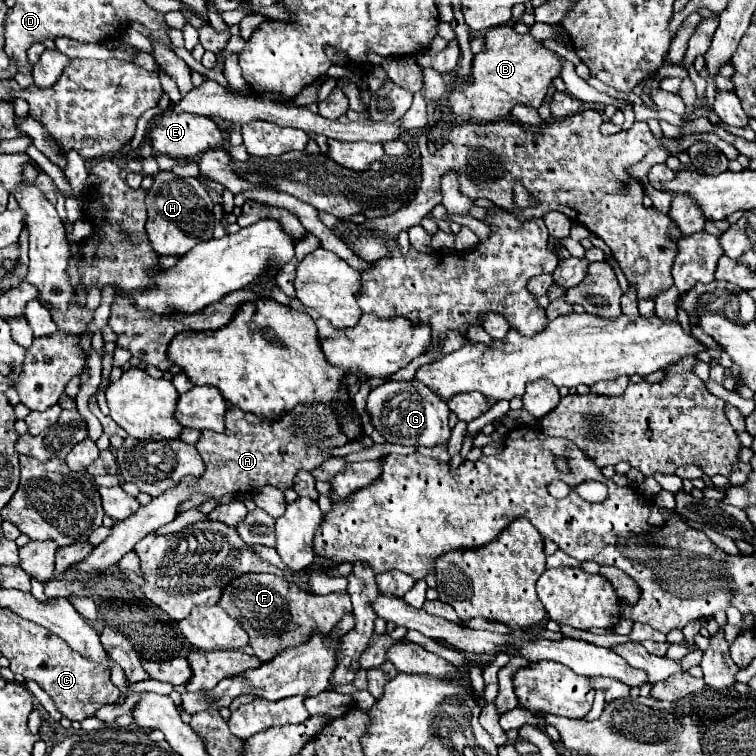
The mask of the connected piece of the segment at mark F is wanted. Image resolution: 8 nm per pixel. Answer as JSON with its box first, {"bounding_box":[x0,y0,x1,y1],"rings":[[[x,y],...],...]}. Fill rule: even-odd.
{"bounding_box":[220,574,352,662],"rings":[[[244,574],[236,578],[236,582],[232,582],[228,590],[224,590],[220,606],[224,606],[224,610],[228,610],[228,614],[236,618],[244,626],[244,630],[250,632],[250,646],[254,648],[260,662],[270,662],[282,650],[304,644],[312,632],[328,634],[342,620],[344,614],[352,612],[352,602],[346,592],[314,596],[302,592],[298,586],[292,586],[276,574]],[[276,620],[282,624],[282,628],[278,630]],[[260,632],[272,632],[274,636],[262,636]]]}

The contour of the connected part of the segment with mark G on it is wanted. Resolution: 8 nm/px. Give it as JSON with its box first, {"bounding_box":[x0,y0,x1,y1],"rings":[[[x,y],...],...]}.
{"bounding_box":[366,380,448,446],"rings":[[[388,380],[370,390],[366,400],[366,410],[374,428],[386,438],[390,444],[402,446],[434,446],[440,442],[448,442],[448,404],[440,400],[428,386],[418,380],[412,382],[396,382]]]}

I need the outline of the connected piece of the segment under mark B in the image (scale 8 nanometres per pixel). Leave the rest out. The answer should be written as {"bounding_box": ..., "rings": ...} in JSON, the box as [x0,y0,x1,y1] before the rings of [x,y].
{"bounding_box":[448,26,562,122],"rings":[[[498,26],[488,30],[486,34],[486,52],[480,52],[474,56],[474,64],[472,64],[472,74],[474,74],[474,82],[468,86],[462,84],[454,84],[454,92],[448,98],[448,106],[450,112],[454,116],[460,118],[476,118],[482,122],[494,122],[496,118],[504,118],[510,114],[510,110],[516,104],[526,104],[526,106],[534,106],[538,108],[548,92],[548,86],[552,84],[552,80],[556,76],[560,76],[562,70],[562,60],[548,48],[542,46],[540,40],[534,40],[530,34],[518,34],[512,26]]]}

